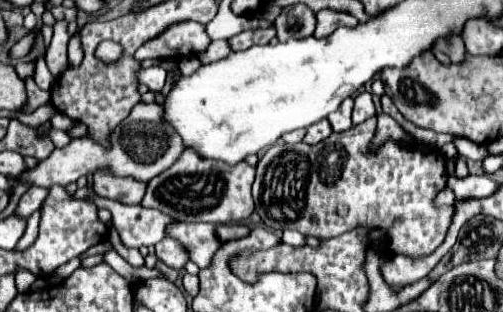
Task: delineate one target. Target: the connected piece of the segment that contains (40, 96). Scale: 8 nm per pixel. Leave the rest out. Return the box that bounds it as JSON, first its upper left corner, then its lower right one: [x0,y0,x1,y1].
[23,78,49,112]

